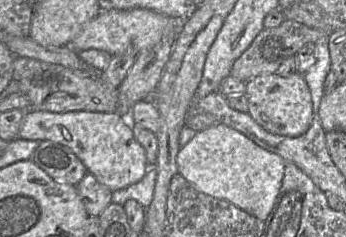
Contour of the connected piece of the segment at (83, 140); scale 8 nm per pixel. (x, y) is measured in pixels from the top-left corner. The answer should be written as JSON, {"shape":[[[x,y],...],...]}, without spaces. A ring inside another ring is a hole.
{"shape":[[[28,110],[21,122],[18,138],[49,140],[68,147],[82,161],[87,172],[113,192],[137,183],[151,167],[144,148],[134,137],[132,124],[119,113]]]}

